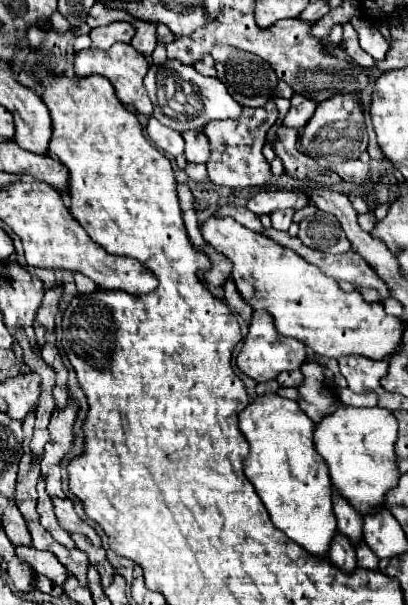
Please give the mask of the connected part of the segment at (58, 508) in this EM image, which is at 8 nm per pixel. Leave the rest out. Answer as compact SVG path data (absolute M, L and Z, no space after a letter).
M53 498L53 506L55 506L55 516L57 516L57 520L59 520L59 526L61 526L65 532L69 532L69 534L73 534L73 532L87 534L87 536L93 540L93 544L101 546L101 538L97 536L97 532L95 532L87 522L83 522L83 520L75 514L75 506L73 506L73 502L71 502L69 498L67 498L67 500L63 500L63 498Z

